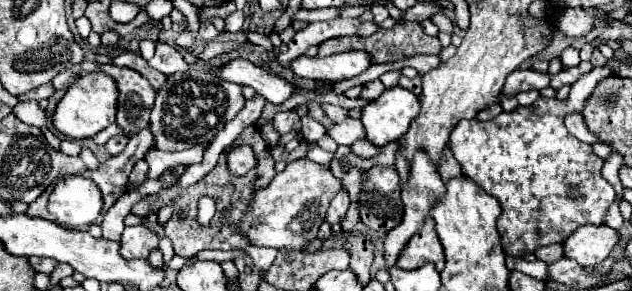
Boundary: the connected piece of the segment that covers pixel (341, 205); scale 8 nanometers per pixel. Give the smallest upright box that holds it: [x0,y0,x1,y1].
[326,185,350,225]

